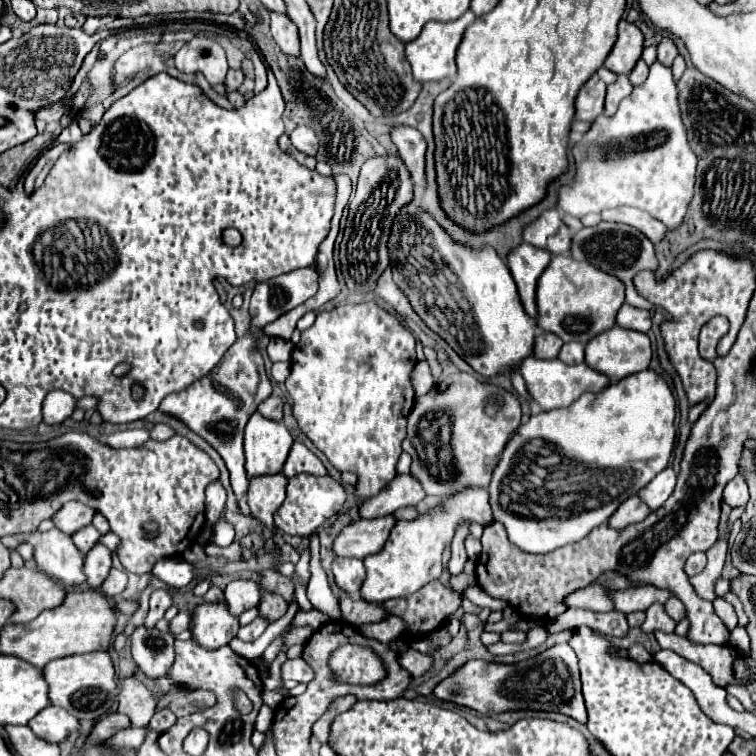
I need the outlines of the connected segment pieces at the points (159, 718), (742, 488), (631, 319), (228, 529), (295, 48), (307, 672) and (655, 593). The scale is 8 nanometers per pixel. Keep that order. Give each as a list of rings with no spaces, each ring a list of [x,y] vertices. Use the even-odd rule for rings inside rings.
[[[160,710],[160,712],[156,712],[154,716],[152,716],[152,720],[150,720],[150,728],[152,730],[156,730],[156,732],[166,732],[166,730],[170,730],[174,724],[176,724],[177,717],[170,712],[170,710]]]
[[[736,476],[734,480],[730,480],[724,488],[724,502],[730,506],[730,508],[744,508],[750,500],[750,494],[748,494],[748,484],[744,482],[742,476]]]
[[[622,304],[622,310],[618,310],[618,316],[616,316],[616,324],[620,328],[628,328],[628,330],[636,330],[636,332],[648,332],[652,326],[652,316],[648,310],[634,308],[630,304]]]
[[[216,524],[210,536],[212,544],[218,546],[230,546],[234,542],[234,526],[232,524]]]
[[[270,12],[270,30],[282,52],[294,56],[300,52],[300,38],[298,38],[298,28],[294,22],[280,12]]]
[[[286,660],[282,664],[282,680],[296,680],[296,682],[310,682],[312,680],[312,668],[302,660]]]
[[[640,586],[640,588],[628,588],[628,590],[618,590],[612,594],[616,610],[620,612],[636,612],[636,610],[648,610],[652,602],[664,604],[670,592],[654,588],[654,586]]]

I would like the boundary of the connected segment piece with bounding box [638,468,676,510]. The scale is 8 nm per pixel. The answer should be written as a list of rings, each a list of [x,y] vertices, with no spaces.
[[[666,468],[648,486],[644,486],[638,492],[638,498],[642,498],[642,502],[646,502],[650,506],[650,510],[658,510],[668,500],[668,496],[672,494],[674,482],[676,482],[674,470]]]

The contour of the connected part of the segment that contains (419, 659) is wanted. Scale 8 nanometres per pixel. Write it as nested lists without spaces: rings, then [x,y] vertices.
[[[412,648],[400,656],[400,662],[406,670],[410,670],[410,674],[414,678],[422,678],[434,666],[434,658],[430,654],[422,654],[422,652],[412,650]]]

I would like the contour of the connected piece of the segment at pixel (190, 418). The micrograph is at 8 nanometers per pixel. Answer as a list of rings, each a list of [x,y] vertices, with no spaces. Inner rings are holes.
[[[246,336],[236,340],[210,374],[192,382],[188,388],[166,396],[160,406],[160,410],[180,418],[190,430],[200,434],[210,446],[216,448],[216,452],[222,456],[230,470],[230,482],[238,498],[248,490],[248,476],[244,470],[242,450],[244,426],[248,418],[256,412],[256,406],[272,392],[270,380],[266,378],[262,360],[256,358],[256,352],[258,350],[254,348],[254,338]]]

